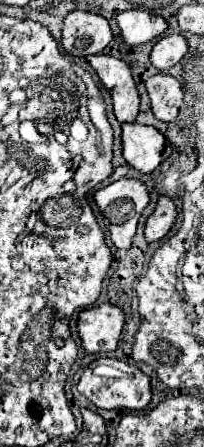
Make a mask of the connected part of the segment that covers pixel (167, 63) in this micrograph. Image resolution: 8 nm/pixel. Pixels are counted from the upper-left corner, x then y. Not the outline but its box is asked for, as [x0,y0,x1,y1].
[151,34,187,70]

